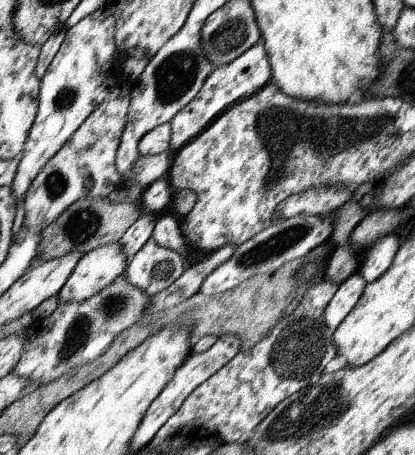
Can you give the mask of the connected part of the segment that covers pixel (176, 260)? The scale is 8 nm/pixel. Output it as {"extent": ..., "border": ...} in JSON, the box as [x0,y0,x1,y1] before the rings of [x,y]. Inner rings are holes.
{"extent":[127,238,187,296],"border":[[[151,238],[128,261],[127,280],[153,296],[169,288],[187,269],[186,261],[175,250],[159,246]]]}

